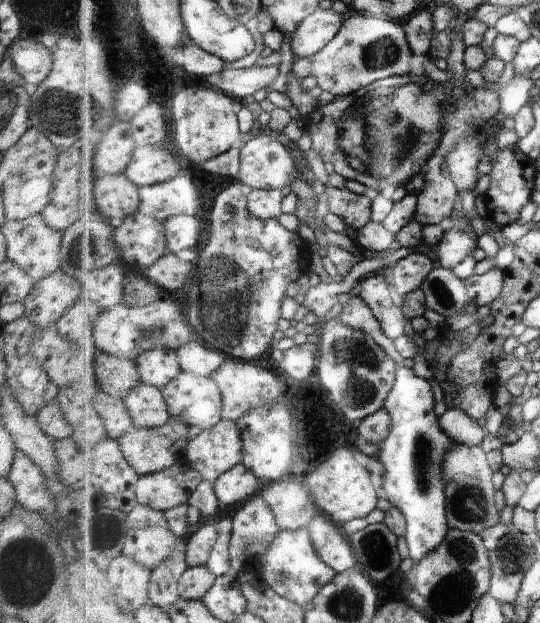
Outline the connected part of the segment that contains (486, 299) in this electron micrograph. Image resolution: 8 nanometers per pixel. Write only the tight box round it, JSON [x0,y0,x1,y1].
[465,268,505,306]

